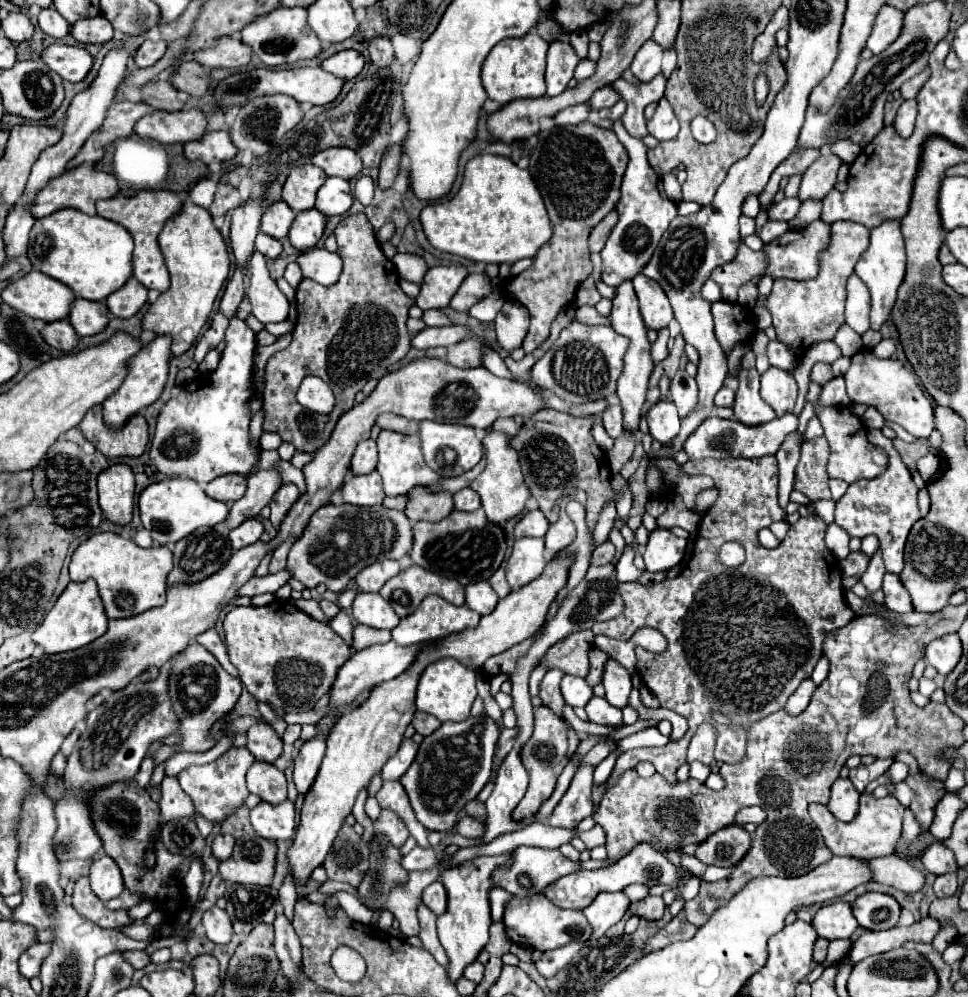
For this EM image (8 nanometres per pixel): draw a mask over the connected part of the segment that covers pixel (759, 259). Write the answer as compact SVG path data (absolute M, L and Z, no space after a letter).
M740 244L740 250L738 250L738 256L728 262L728 264L722 264L718 266L714 272L712 272L712 280L716 284L720 284L722 288L722 298L730 304L736 302L736 292L742 284L746 284L748 280L752 280L754 276L758 276L760 272L764 272L766 268L766 258L764 258L764 251L753 251L746 246L746 244Z

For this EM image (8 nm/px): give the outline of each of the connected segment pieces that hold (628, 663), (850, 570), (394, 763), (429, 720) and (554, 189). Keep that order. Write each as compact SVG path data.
M596 636L594 644L602 652L606 652L612 660L622 664L630 674L634 674L636 654L634 654L634 642L632 640L628 640L628 642L612 642L608 636Z
M850 552L846 560L840 560L840 568L846 578L848 576L860 578L866 572L866 566L868 566L868 556L864 552Z
M404 738L402 744L400 744L400 750L384 764L382 778L384 780L398 780L410 768L410 764L414 762L416 754L418 754L418 744L414 744L412 740Z
M416 712L414 714L414 720L412 720L412 726L416 728L416 732L418 734L422 734L422 736L430 736L434 730L438 730L440 728L440 720L438 718L434 718L434 716L430 716L430 714L424 714L424 712Z
M592 122L576 126L556 126L538 134L538 144L530 156L530 174L544 198L554 236L548 248L540 248L532 266L508 280L506 292L528 310L530 330L524 338L526 354L540 348L560 310L572 304L576 288L592 274L588 236L620 200L620 182L628 166L628 152L614 132L602 130Z

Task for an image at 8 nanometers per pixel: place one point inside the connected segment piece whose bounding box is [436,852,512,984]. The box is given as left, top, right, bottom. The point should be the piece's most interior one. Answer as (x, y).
(463, 929)

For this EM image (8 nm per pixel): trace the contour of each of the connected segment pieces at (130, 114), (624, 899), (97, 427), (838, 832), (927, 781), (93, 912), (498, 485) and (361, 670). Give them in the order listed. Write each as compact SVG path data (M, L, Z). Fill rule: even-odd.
M116 102L108 108L108 114L104 118L104 124L84 142L80 152L72 158L68 168L80 166L84 162L94 162L102 160L106 154L106 148L116 140L116 138L126 138L132 134L134 124L152 112L148 104L134 104L134 102Z
M614 892L614 894L598 894L596 900L584 908L582 912L591 926L594 926L594 934L590 940L602 938L610 926L622 920L626 910L630 908L630 898L624 892Z
M94 406L86 412L84 420L80 422L82 436L90 440L98 452L106 458L138 458L144 454L148 446L148 424L146 420L136 414L126 422L126 428L118 432L110 432L102 420L102 408Z
M862 794L860 796L860 812L852 822L840 822L836 820L826 806L812 804L810 806L810 816L820 828L826 846L832 850L836 856L852 856L852 858L878 858L878 856L890 856L894 854L894 848L898 844L900 832L902 832L902 814L904 806L894 798L874 798L872 794Z
M920 770L916 774L910 774L906 778L906 784L914 792L910 810L922 824L922 832L928 832L928 826L934 820L934 808L946 794L944 784L940 780L934 780L932 776L926 776L926 772L920 772Z
M78 878L76 880L72 896L74 896L74 908L82 916L86 916L94 924L98 924L100 928L118 928L118 926L124 926L124 924L132 924L132 918L130 918L128 910L112 912L104 906L104 902L90 890L88 878Z
M488 432L486 438L482 440L482 446L486 450L486 468L484 472L470 484L472 490L476 490L482 498L482 508L488 516L488 520L492 520L494 524L500 524L504 520L510 520L514 516L518 516L524 510L524 502L530 496L530 488L524 482L520 464L518 464L518 454L514 452L514 448L510 448L510 438L504 432Z
M394 640L386 642L386 644L378 644L378 646L370 646L366 650L360 650L360 652L354 652L350 656L350 660L338 670L338 676L336 676L336 682L332 686L332 696L330 696L330 702L334 706L342 706L342 704L348 704L352 702L362 690L366 688L374 688L386 680L392 680L396 676L400 676L406 668L410 668L410 664L416 660L416 656L420 654L420 650L428 644L436 644L436 642L426 642L426 644L412 644L412 646L400 646L400 644L394 644Z

